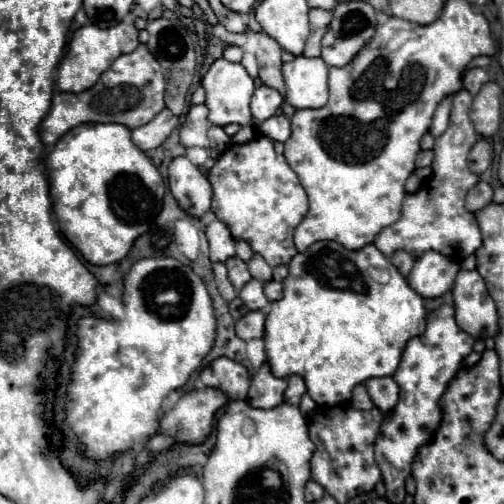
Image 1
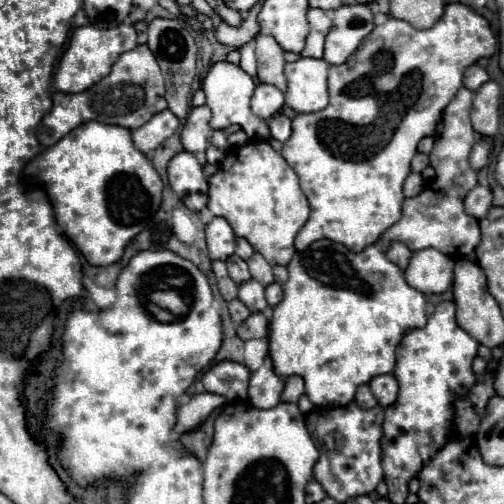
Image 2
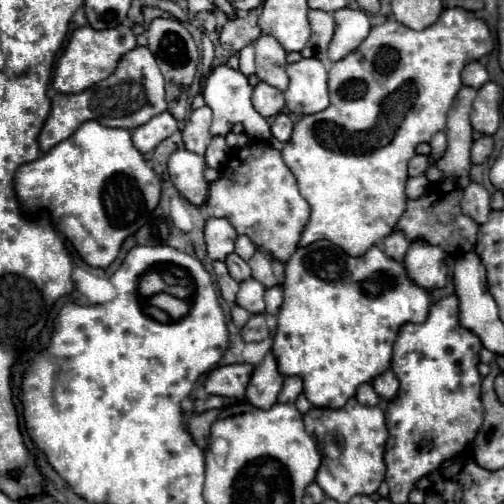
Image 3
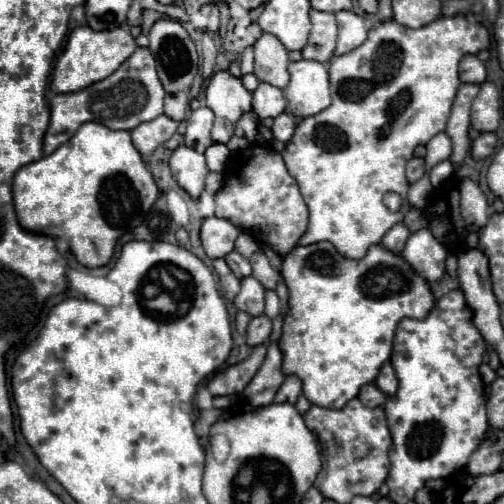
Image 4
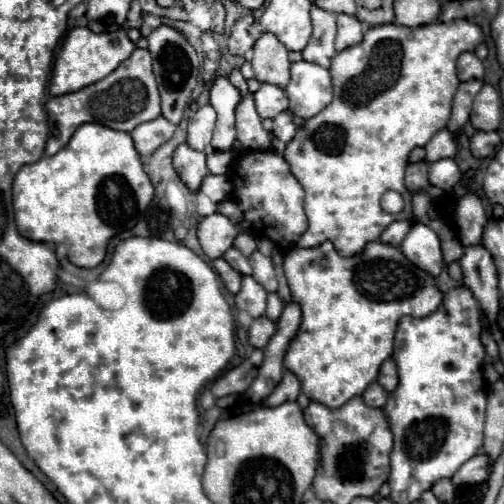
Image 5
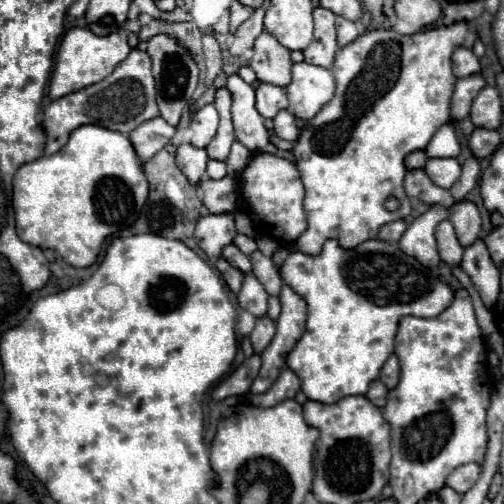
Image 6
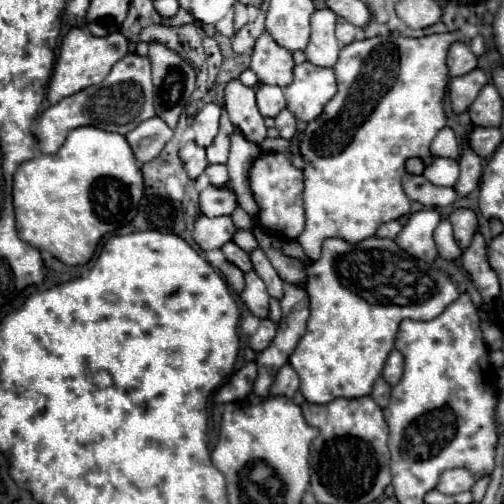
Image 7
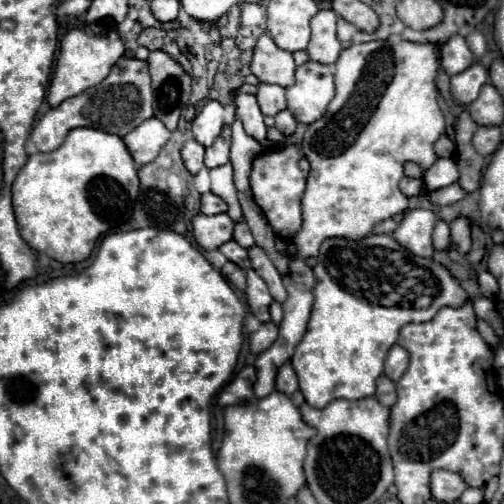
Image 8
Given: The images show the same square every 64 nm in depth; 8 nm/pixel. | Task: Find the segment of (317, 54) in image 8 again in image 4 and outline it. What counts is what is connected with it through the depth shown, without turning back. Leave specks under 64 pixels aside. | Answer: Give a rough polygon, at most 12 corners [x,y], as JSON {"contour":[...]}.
{"contour":[[310,10],[306,60],[328,62],[336,46],[336,18]]}

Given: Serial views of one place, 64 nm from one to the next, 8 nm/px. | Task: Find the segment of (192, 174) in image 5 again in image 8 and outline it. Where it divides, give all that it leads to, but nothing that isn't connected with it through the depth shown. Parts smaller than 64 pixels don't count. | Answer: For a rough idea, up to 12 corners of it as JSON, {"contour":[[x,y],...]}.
{"contour":[[196,140],[182,146],[182,160],[190,174],[204,168],[204,146]]}

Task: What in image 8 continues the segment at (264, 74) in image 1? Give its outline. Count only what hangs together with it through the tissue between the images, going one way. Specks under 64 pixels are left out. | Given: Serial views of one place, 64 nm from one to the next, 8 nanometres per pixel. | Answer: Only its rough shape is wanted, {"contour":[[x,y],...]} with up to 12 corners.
{"contour":[[268,34],[256,42],[252,74],[266,84],[292,86],[294,58]]}

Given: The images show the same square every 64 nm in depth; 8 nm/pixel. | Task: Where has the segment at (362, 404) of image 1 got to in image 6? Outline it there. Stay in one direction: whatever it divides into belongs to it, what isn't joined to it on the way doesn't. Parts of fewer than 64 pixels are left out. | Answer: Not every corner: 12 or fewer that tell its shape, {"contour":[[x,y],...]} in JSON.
{"contour":[[380,380],[370,384],[366,398],[376,406],[386,404],[388,388]]}

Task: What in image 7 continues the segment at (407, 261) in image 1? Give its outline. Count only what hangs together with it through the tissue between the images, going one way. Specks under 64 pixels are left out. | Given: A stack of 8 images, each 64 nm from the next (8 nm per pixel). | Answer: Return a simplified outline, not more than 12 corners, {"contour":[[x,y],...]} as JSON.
{"contour":[[386,222],[376,236],[394,240],[400,234],[402,222]]}

